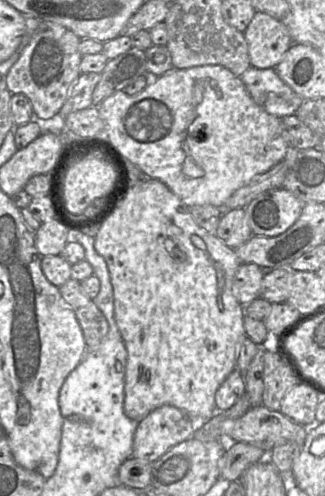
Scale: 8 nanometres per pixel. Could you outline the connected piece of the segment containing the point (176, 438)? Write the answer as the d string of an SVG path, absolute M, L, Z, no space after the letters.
M163 405L138 422L132 457L152 463L192 436L193 418L174 406Z

